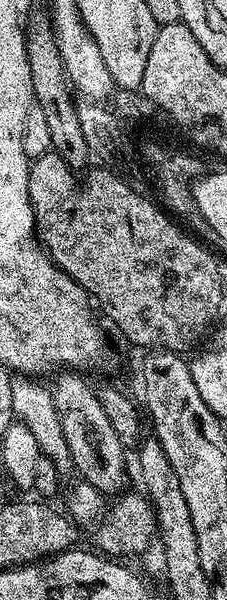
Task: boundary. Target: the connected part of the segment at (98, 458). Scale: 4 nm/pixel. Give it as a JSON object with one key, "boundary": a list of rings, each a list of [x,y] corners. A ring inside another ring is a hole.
{"boundary":[[[74,370],[60,372],[52,382],[53,402],[60,415],[63,435],[66,436],[70,464],[78,471],[82,480],[106,495],[118,492],[123,486],[127,467],[125,465],[125,446],[117,437],[115,428],[97,397],[97,391],[82,378],[82,374]]]}

